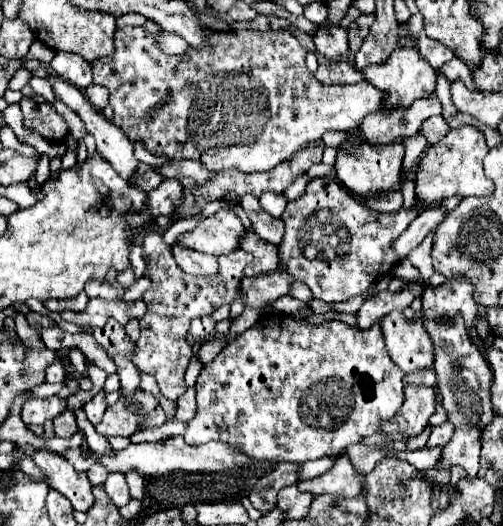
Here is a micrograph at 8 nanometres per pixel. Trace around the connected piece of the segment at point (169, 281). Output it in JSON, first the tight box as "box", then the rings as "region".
{"box":[136,230,252,400],"region":[[[148,230],[144,234],[144,258],[146,258],[146,272],[144,276],[150,278],[152,288],[142,296],[148,310],[140,318],[142,336],[136,346],[136,366],[138,370],[152,374],[158,382],[160,394],[168,400],[178,400],[186,392],[184,384],[184,372],[192,358],[192,346],[188,344],[186,336],[190,330],[190,322],[196,316],[208,316],[222,304],[232,304],[240,290],[242,270],[250,262],[252,254],[244,250],[236,250],[228,256],[218,256],[218,274],[216,276],[190,276],[180,270],[180,266],[174,262],[174,256],[170,254],[170,262],[166,256],[158,256],[158,230]]]}

